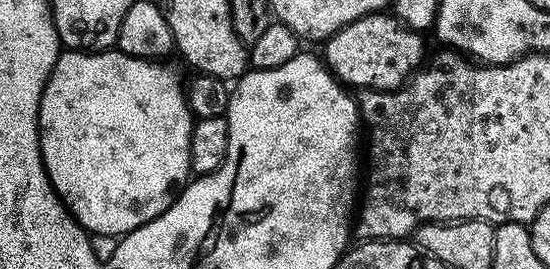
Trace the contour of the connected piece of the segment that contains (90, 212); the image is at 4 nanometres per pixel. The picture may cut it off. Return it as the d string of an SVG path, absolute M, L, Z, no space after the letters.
M120 49L102 50L100 52L86 52L84 50L65 50L58 56L53 65L51 76L43 88L43 96L39 104L37 127L41 133L41 155L47 176L55 188L55 192L64 202L65 207L73 214L73 218L90 235L115 234L124 236L132 230L146 226L155 220L176 200L183 187L190 181L191 171L191 132L195 115L190 110L188 101L177 91L177 74L169 66L161 66L160 61L147 58L136 58L122 52Z

